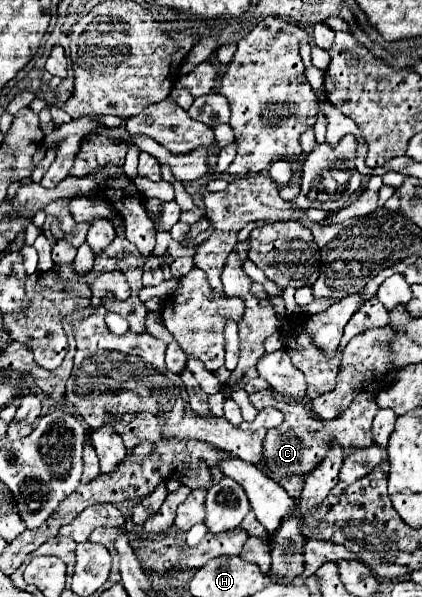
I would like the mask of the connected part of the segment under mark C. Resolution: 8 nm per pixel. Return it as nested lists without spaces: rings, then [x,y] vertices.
[[[273,389],[259,391],[259,393],[251,395],[249,399],[257,409],[275,407],[275,409],[283,411],[283,415],[285,415],[285,421],[279,427],[267,431],[265,441],[263,441],[265,459],[259,463],[261,471],[275,483],[279,483],[281,479],[287,479],[291,475],[307,477],[325,459],[325,455],[333,449],[333,445],[339,445],[345,455],[351,455],[359,449],[367,449],[373,445],[371,423],[375,417],[375,411],[377,411],[377,403],[371,395],[367,395],[367,391],[359,393],[357,399],[345,409],[345,413],[341,413],[339,417],[329,419],[329,421],[317,419],[317,415],[313,415],[301,401],[277,399]]]

